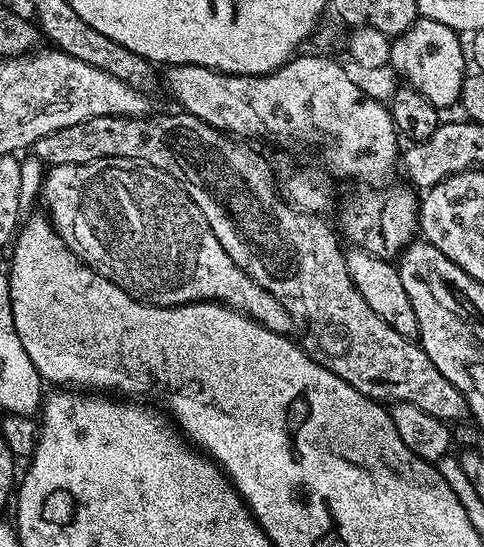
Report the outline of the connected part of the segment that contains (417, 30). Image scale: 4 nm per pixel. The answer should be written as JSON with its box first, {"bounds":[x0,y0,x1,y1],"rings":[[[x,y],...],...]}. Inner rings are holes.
{"bounds":[390,18,468,110],"rings":[[[419,18],[407,30],[393,37],[390,46],[391,69],[403,76],[409,87],[415,88],[432,106],[446,110],[462,99],[462,83],[468,75],[468,52],[462,49],[463,37],[441,22]]]}

